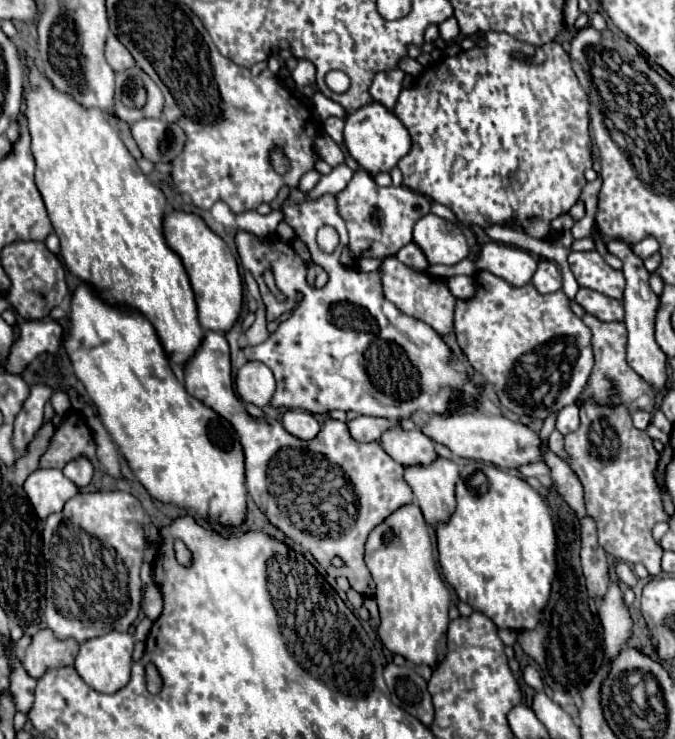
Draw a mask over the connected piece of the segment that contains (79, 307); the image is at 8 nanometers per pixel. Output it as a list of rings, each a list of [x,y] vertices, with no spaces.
[[[79,285],[71,299],[71,323],[63,341],[77,379],[85,385],[99,419],[111,433],[111,439],[127,459],[133,475],[147,493],[163,503],[175,503],[181,509],[195,509],[201,521],[223,527],[239,527],[247,519],[245,455],[231,423],[213,409],[191,397],[169,369],[165,351],[153,325],[137,311],[105,305],[89,285]]]

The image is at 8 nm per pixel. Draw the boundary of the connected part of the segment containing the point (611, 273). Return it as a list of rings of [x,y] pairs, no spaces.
[[[571,251],[569,265],[579,287],[621,301],[621,295],[625,291],[625,277],[621,275],[621,271],[611,269],[597,251],[589,251],[589,253]]]

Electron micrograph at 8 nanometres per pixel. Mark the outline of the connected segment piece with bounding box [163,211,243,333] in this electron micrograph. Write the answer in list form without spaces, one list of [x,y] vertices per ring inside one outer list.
[[[173,211],[171,215],[165,217],[163,233],[167,245],[181,257],[183,267],[189,275],[201,327],[205,331],[227,333],[235,325],[243,307],[243,283],[237,269],[237,261],[231,255],[227,243],[219,235],[215,235],[199,215],[183,211]]]

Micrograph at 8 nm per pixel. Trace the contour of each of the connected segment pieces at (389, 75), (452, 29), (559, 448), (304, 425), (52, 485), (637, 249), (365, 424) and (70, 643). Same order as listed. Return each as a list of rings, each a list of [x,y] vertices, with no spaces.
[[[391,69],[391,71],[381,71],[375,75],[369,93],[375,101],[379,101],[381,105],[385,105],[387,109],[393,109],[401,87],[403,87],[403,77],[405,73],[401,69]]]
[[[449,17],[449,19],[445,19],[443,23],[439,23],[439,35],[441,35],[441,39],[445,39],[445,41],[453,41],[453,39],[459,35],[457,19],[455,19],[455,17]]]
[[[554,430],[550,435],[548,440],[548,446],[555,454],[560,455],[560,457],[565,460],[567,458],[567,453],[564,449],[564,436],[559,433],[559,431]]]
[[[289,409],[289,411],[285,411],[285,415],[283,415],[283,427],[291,435],[295,435],[299,439],[313,439],[319,433],[319,429],[321,429],[321,425],[317,423],[317,419],[309,411],[301,411],[301,409]]]
[[[37,469],[25,481],[25,493],[41,519],[63,509],[63,505],[79,493],[59,469]]]
[[[647,237],[643,241],[639,241],[637,245],[633,245],[633,253],[641,259],[647,259],[651,255],[655,255],[659,251],[659,243],[653,239],[653,237]]]
[[[359,415],[357,419],[349,421],[347,425],[349,425],[351,437],[353,437],[355,441],[367,443],[367,441],[377,441],[385,431],[389,431],[389,427],[397,427],[397,421],[381,419],[381,417]]]
[[[41,629],[31,637],[31,645],[23,653],[23,667],[35,679],[47,669],[73,665],[79,643],[75,639],[57,639],[53,631]]]

